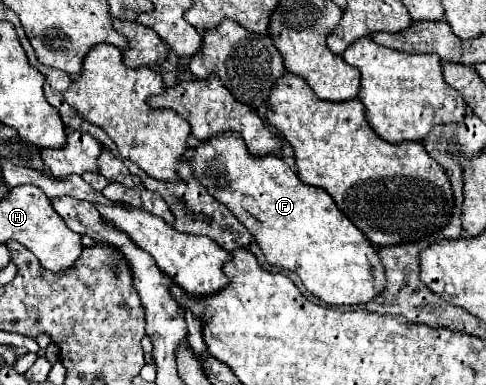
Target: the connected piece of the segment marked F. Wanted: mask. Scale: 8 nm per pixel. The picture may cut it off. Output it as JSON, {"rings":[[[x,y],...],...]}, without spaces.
{"rings":[[[218,135],[196,149],[190,165],[196,179],[206,185],[210,195],[224,203],[256,237],[266,261],[300,275],[304,287],[328,305],[366,305],[384,291],[386,271],[374,245],[346,215],[342,215],[342,211],[338,211],[334,199],[324,189],[302,183],[280,157],[266,155],[262,159],[254,159],[246,151],[240,135]]]}

